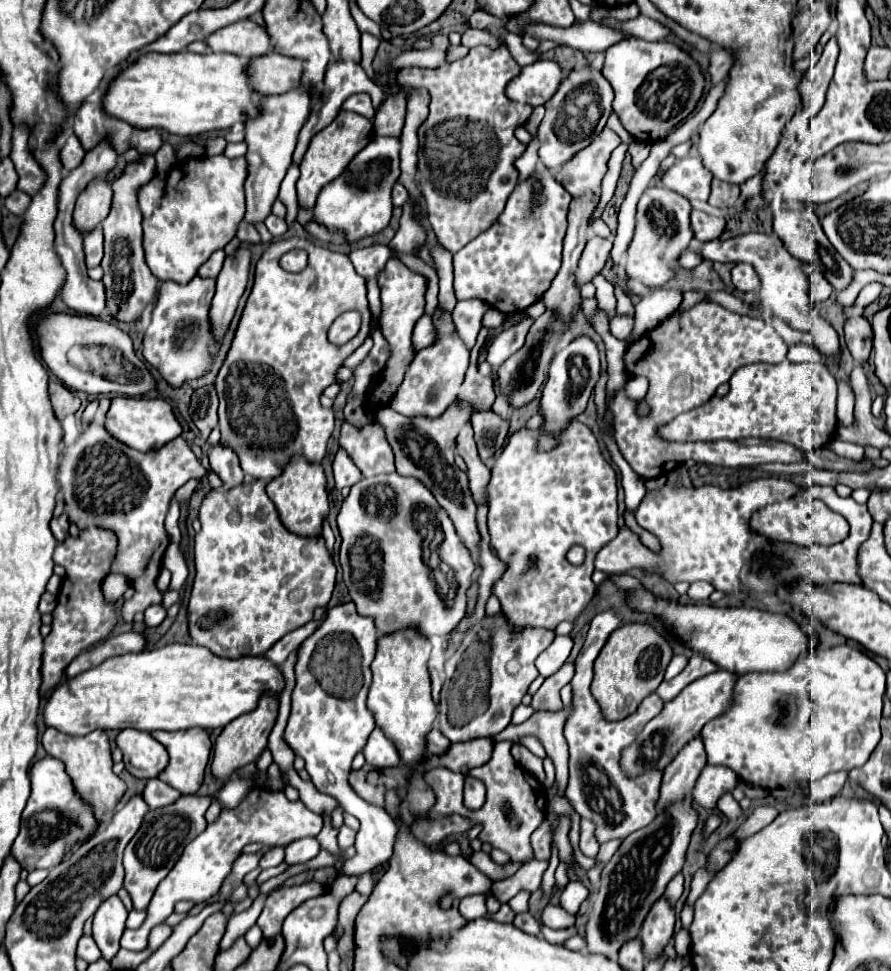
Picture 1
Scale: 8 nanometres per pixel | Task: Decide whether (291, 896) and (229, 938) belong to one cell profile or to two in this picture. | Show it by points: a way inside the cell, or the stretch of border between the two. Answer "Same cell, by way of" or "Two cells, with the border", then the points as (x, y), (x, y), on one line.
Two cells, with the border (257, 924), (257, 919), (259, 918), (261, 911), (263, 910), (265, 901), (267, 900), (268, 896)

